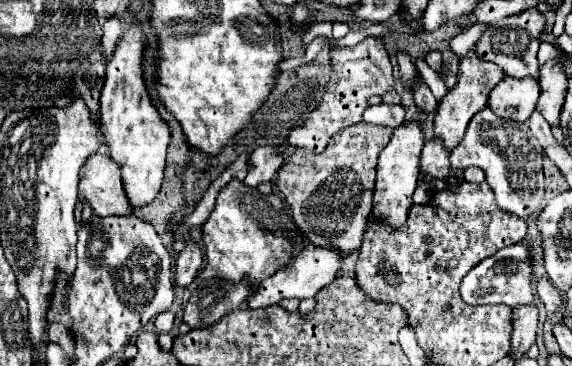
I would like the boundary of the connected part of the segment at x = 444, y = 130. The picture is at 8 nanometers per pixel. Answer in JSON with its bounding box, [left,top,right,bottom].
[434,47,504,149]

